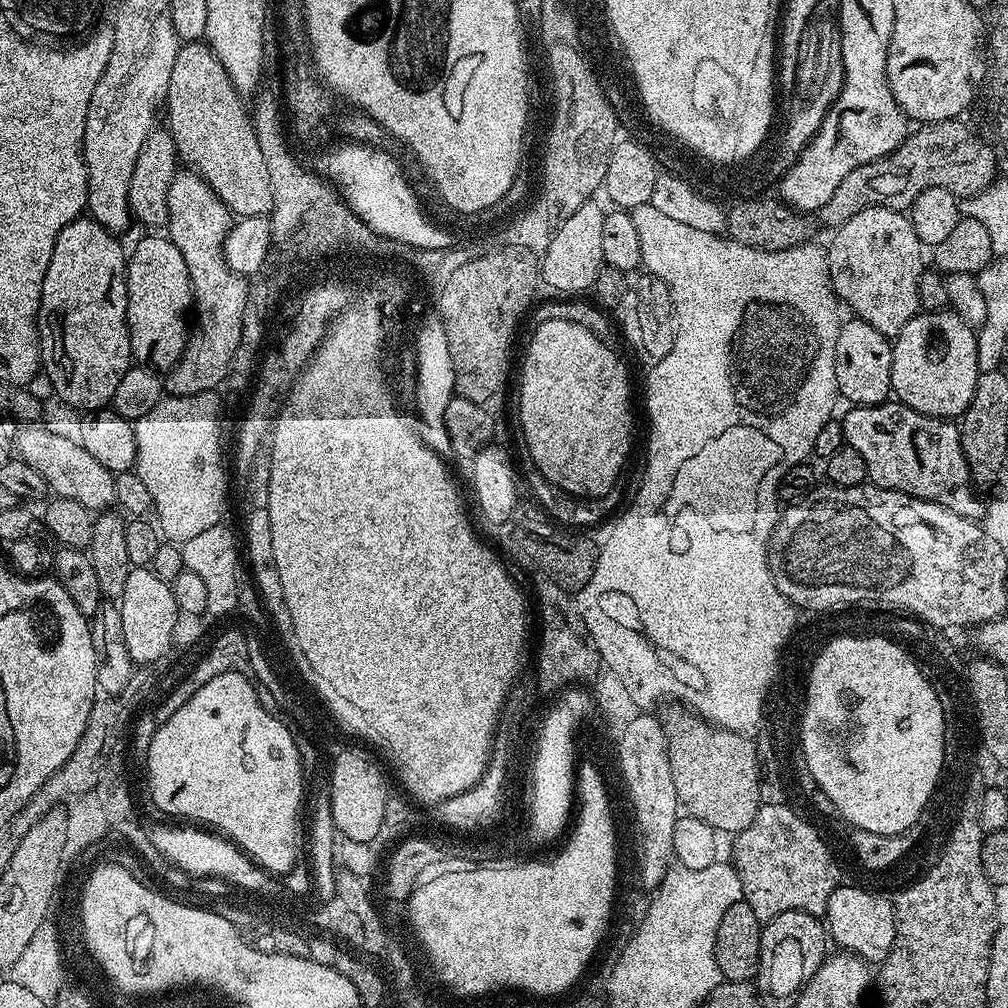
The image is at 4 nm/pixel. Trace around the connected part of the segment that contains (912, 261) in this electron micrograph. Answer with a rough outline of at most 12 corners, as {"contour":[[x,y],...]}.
{"contour":[[892,208],[826,251],[837,297],[895,338],[921,311],[926,248]]}

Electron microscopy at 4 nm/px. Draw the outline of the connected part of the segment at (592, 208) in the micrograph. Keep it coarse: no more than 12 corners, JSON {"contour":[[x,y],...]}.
{"contour":[[590,199],[554,234],[542,280],[584,294],[601,268],[605,205]]}

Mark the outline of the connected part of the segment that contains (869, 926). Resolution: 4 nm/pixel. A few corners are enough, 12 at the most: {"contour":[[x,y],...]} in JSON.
{"contour":[[871,887],[830,894],[837,949],[879,966],[896,941],[896,909]]}

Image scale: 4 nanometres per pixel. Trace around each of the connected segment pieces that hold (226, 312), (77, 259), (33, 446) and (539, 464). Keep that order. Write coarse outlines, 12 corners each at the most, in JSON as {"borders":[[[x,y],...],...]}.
{"borders":[[[177,171],[168,239],[190,270],[194,320],[169,396],[223,385],[249,281],[224,257],[233,213]],[[91,218],[54,242],[40,363],[77,410],[133,363],[126,248]],[[42,425],[14,452],[49,493],[93,510],[117,503],[116,477],[80,443]],[[586,326],[533,327],[527,459],[606,494],[632,448],[624,364]]]}

